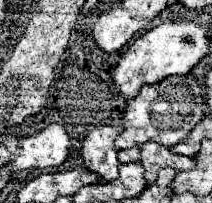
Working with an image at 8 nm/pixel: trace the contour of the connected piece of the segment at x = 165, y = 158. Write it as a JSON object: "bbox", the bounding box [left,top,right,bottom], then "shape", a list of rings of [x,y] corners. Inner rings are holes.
{"bbox":[140,141,194,185],"shape":[[[150,141],[150,143],[140,145],[140,165],[146,171],[144,179],[150,185],[150,183],[154,183],[154,179],[162,167],[172,167],[174,171],[188,171],[194,167],[194,159],[176,155],[168,147],[162,147],[162,145]]]}

